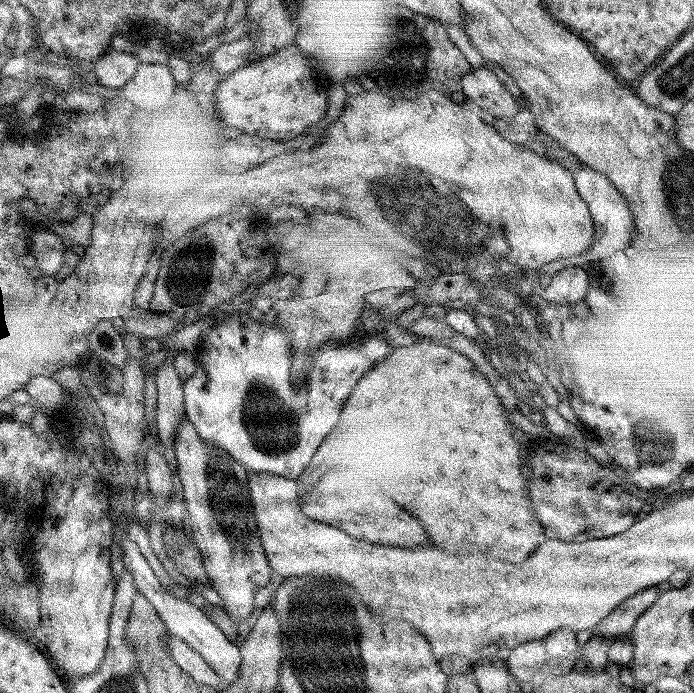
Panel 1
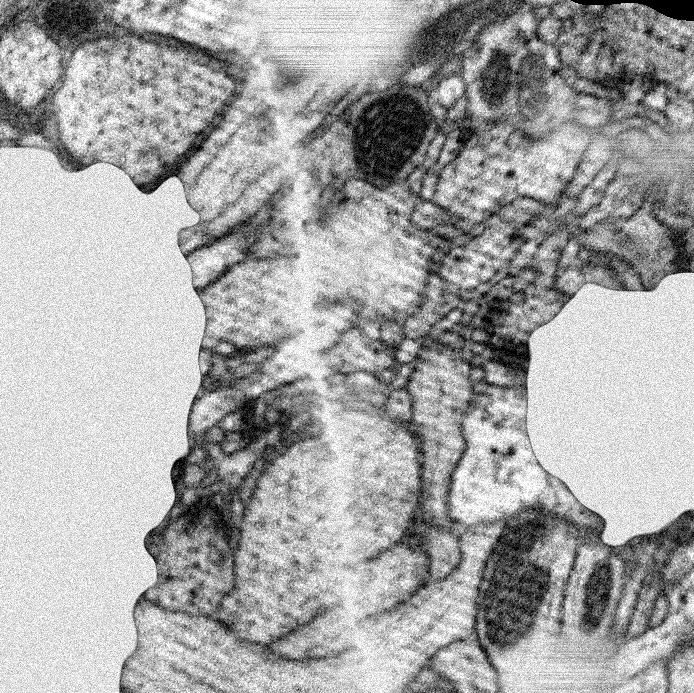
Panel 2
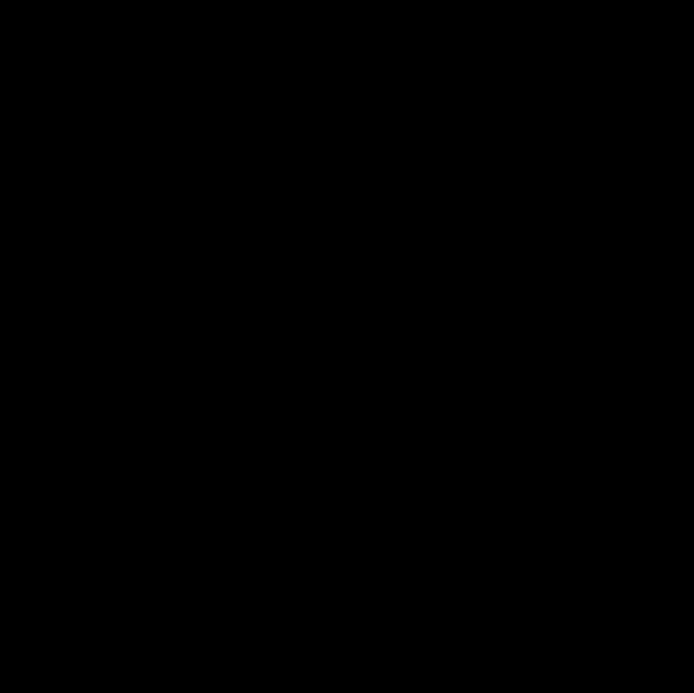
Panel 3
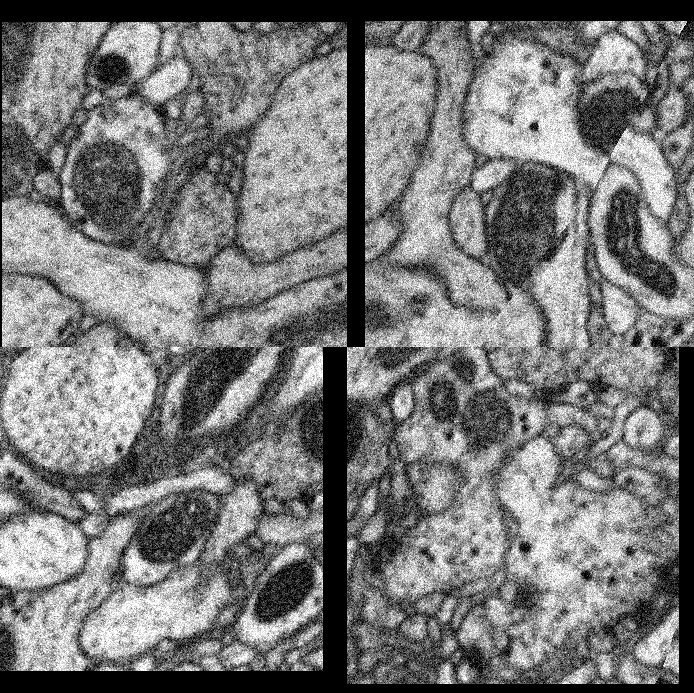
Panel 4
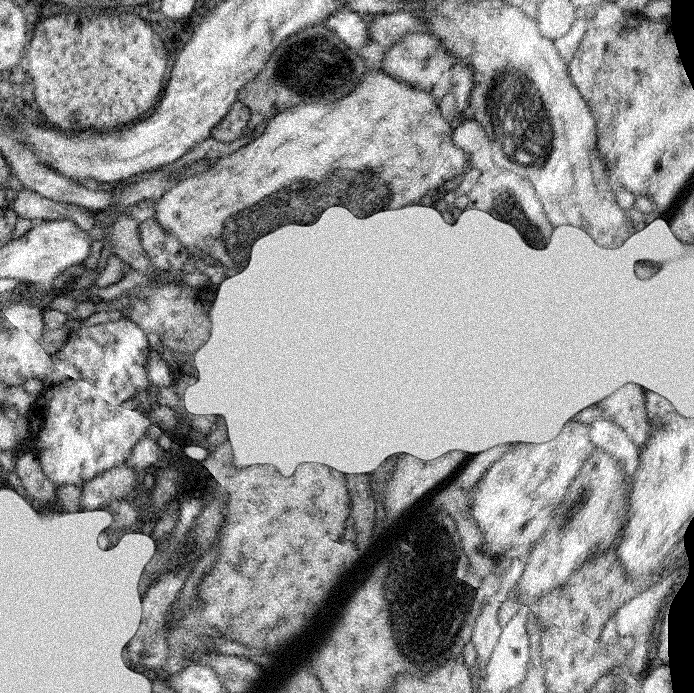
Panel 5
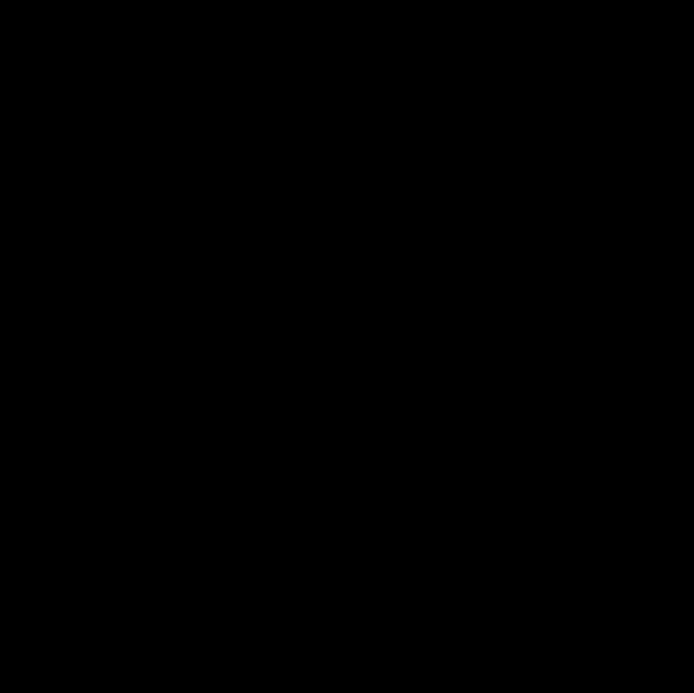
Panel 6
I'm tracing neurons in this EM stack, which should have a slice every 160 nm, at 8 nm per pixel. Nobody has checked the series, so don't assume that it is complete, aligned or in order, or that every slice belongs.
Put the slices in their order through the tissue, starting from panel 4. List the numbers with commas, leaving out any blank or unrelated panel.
4, 2, 1, 5

